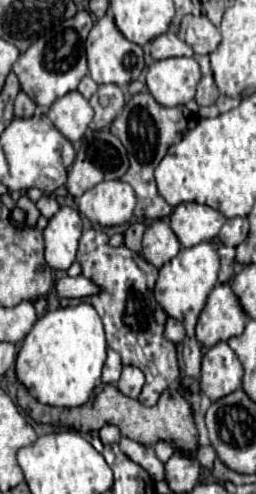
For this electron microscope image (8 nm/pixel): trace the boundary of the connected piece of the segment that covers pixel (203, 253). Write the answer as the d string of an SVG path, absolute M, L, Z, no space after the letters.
M199 243L195 247L189 249L181 249L177 253L177 257L173 257L173 261L165 263L159 269L159 279L155 285L155 299L157 303L165 309L165 313L177 321L181 321L185 325L187 337L183 343L183 361L185 361L185 375L191 379L189 385L189 403L193 413L199 413L199 405L201 405L201 395L199 395L199 371L201 371L201 345L195 339L195 323L197 317L207 301L209 291L215 287L217 283L217 273L219 273L219 257L217 257L217 249L211 243Z

